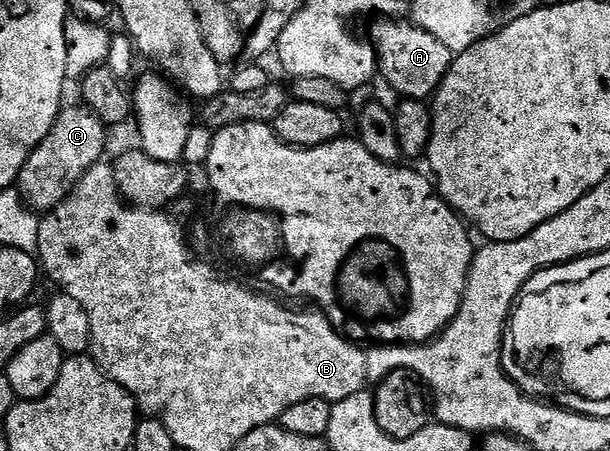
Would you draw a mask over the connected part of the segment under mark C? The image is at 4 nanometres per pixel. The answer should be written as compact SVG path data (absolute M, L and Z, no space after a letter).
M84 106L77 108L62 107L55 118L47 138L27 158L17 175L16 187L21 199L38 214L51 212L59 202L63 202L79 178L91 166L102 163L105 152L105 132L107 126L91 109Z

